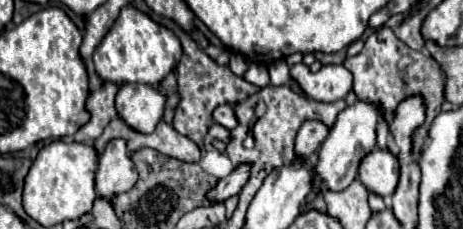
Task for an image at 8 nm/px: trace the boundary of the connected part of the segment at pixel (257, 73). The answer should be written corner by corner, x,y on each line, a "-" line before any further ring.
252,63
244,73
243,79
247,79
248,82
263,88
270,82
268,68
263,65

